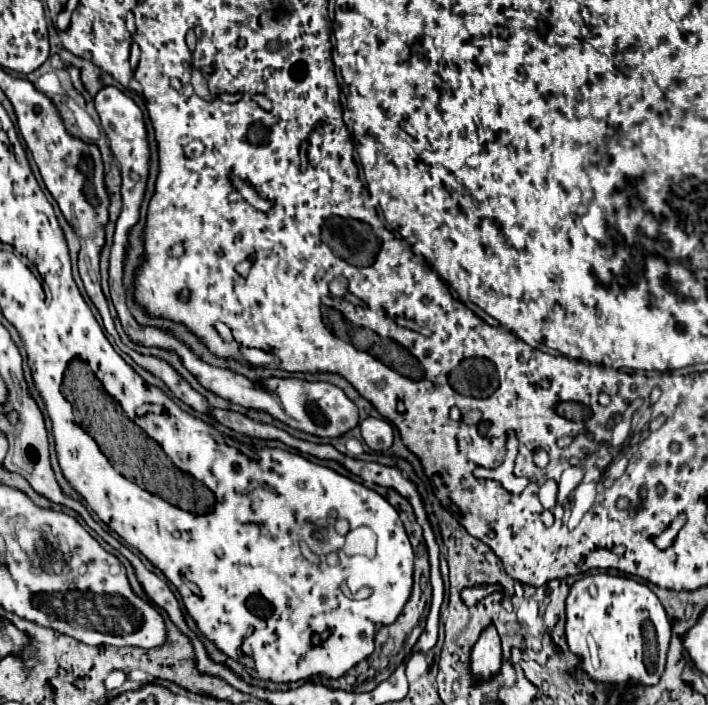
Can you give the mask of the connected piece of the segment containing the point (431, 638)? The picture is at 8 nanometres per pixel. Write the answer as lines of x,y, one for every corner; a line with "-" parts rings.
432,587
432,600
429,608
429,615
426,618
426,627
419,636
417,644
415,644
415,652
429,652
435,644
437,644
438,633
439,633
439,619
440,619
440,610
441,602
443,602
443,590
435,590

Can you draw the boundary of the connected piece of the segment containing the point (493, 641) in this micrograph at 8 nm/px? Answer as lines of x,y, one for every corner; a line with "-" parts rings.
489,626
471,652
471,672
475,678
489,678
501,668
501,640
497,630

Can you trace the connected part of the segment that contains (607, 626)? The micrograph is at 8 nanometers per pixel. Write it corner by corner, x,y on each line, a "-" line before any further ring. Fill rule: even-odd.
587,574
571,586
567,596
567,644
583,658
581,668
603,682
657,684
671,638
671,624
665,608
647,584
629,576

